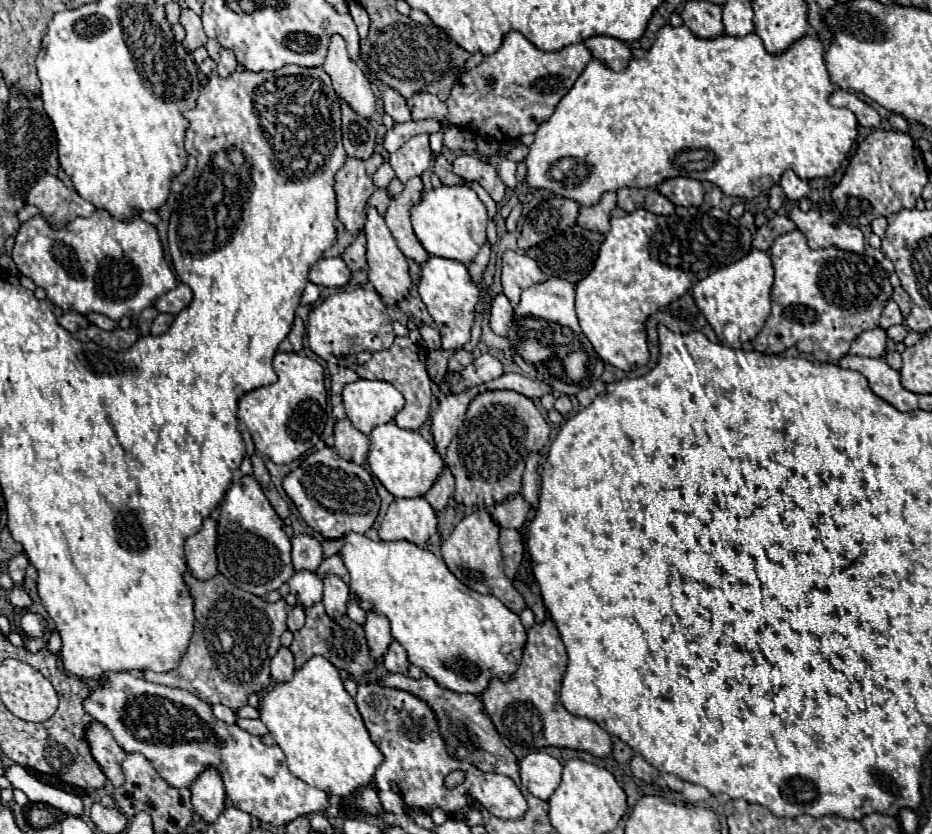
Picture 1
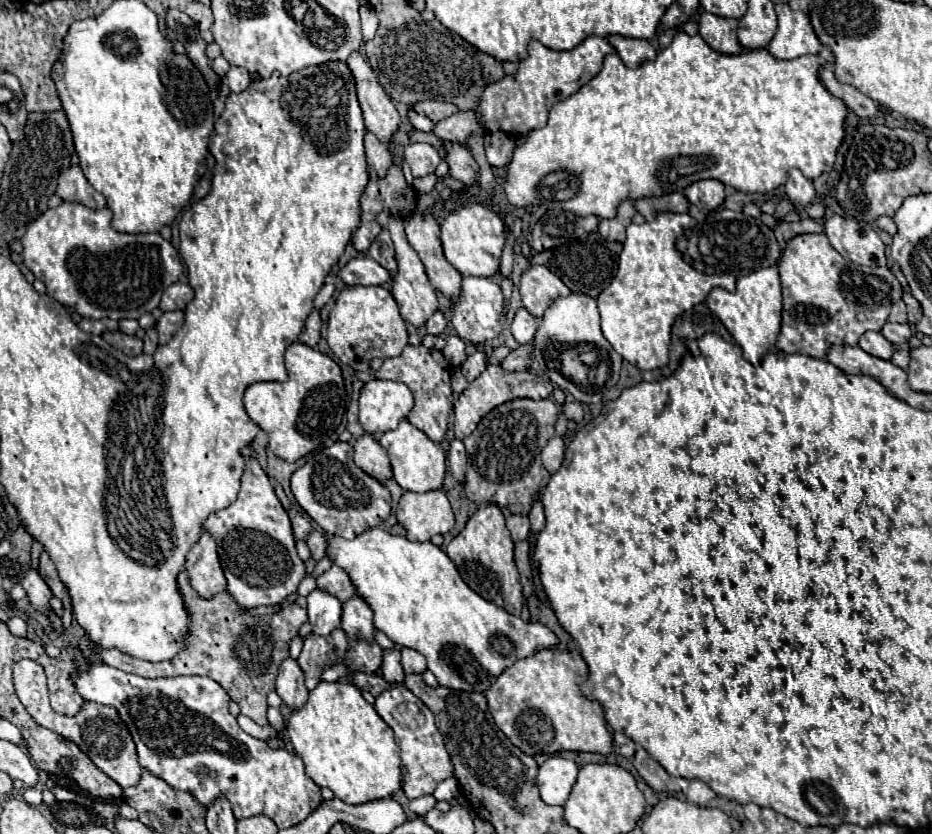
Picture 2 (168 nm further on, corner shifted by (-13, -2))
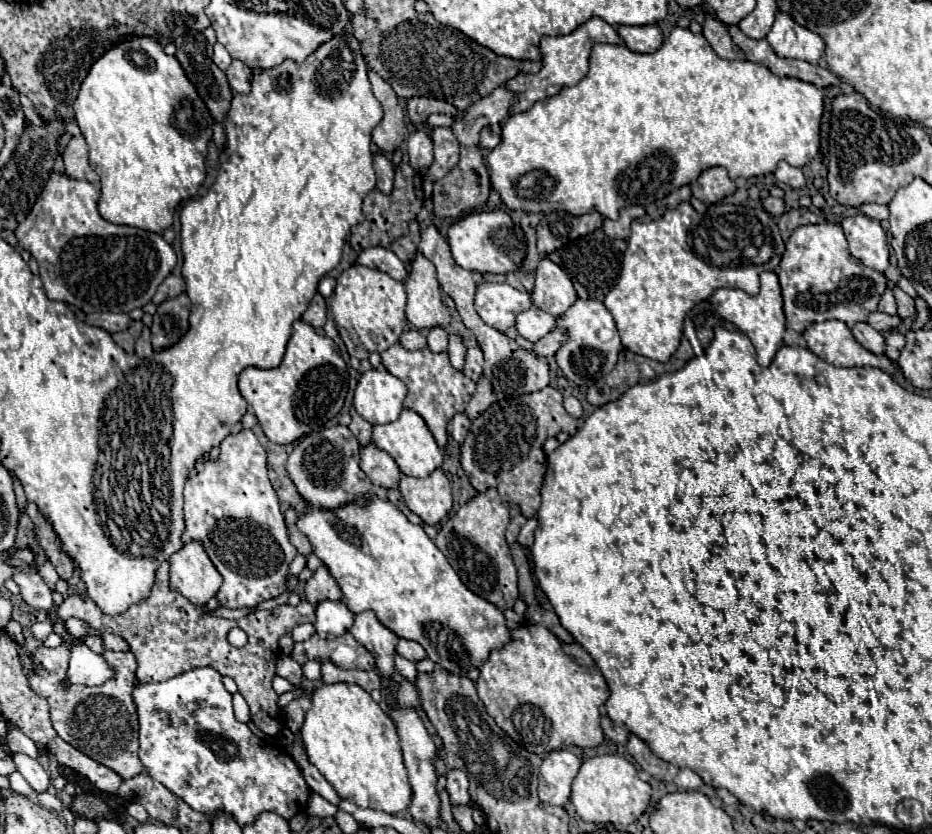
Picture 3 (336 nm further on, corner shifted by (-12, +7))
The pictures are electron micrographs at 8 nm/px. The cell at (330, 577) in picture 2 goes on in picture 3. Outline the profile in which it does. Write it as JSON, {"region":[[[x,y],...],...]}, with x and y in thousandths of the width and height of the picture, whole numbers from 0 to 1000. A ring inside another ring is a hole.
{"region":[[[343,679],[337,691],[326,703],[326,719],[330,719],[335,727],[348,722],[348,719],[367,719],[367,710],[363,707],[363,700],[358,693],[354,693],[354,686],[350,679]]]}

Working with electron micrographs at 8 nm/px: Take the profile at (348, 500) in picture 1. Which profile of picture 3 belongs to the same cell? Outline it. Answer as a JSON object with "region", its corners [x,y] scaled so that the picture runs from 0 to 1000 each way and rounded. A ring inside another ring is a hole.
{"region":[[[354,511],[343,518],[335,518],[326,523],[309,547],[309,566],[313,578],[318,580],[324,597],[335,602],[335,607],[345,609],[363,609],[380,597],[397,597],[399,578],[386,564],[386,535],[380,520],[371,511]]]}

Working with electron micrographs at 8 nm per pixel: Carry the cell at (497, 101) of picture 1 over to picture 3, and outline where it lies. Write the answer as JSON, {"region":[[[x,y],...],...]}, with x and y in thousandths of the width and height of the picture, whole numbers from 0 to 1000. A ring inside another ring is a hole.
{"region":[[[633,22],[631,26],[627,26],[624,31],[620,31],[616,38],[607,41],[607,43],[592,43],[592,46],[582,46],[579,50],[579,60],[582,60],[582,84],[577,89],[558,89],[556,94],[549,94],[547,98],[543,98],[541,103],[556,110],[556,115],[552,118],[547,134],[562,134],[567,132],[573,122],[584,120],[588,115],[594,115],[597,110],[601,110],[605,103],[616,103],[620,101],[629,86],[631,86],[631,70],[633,70],[633,60],[637,53],[642,50],[650,50],[650,53],[667,53],[667,46],[663,43],[661,34],[655,31],[652,26],[648,26],[646,22]]]}

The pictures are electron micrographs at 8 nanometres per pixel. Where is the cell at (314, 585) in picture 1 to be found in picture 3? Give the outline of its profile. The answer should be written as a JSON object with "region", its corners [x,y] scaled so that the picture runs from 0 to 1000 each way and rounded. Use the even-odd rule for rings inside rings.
{"region":[[[343,722],[339,727],[339,758],[343,765],[358,767],[373,758],[380,748],[380,736],[371,731],[369,722]]]}

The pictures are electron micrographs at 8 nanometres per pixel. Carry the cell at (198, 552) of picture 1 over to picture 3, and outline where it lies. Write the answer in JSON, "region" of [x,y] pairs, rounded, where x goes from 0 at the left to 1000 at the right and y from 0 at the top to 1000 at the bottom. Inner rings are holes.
{"region":[[[204,650],[182,667],[182,707],[195,712],[206,724],[219,727],[238,703],[238,691],[217,659],[215,650]]]}

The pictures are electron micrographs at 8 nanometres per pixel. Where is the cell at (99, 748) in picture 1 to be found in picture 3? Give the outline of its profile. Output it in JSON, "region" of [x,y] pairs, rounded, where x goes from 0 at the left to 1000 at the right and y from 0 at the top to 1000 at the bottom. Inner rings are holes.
{"region":[[[69,770],[67,775],[54,779],[43,775],[34,787],[36,794],[52,803],[52,811],[43,813],[39,806],[32,808],[32,823],[36,830],[45,832],[56,849],[56,868],[62,882],[77,892],[82,899],[92,904],[94,909],[120,921],[131,933],[144,933],[155,926],[155,918],[148,909],[148,856],[142,837],[144,808],[146,808],[146,789],[142,782],[120,782],[112,779],[107,787],[116,794],[116,799],[124,806],[109,823],[88,823],[73,818],[71,801],[75,789],[75,777],[79,772]]]}

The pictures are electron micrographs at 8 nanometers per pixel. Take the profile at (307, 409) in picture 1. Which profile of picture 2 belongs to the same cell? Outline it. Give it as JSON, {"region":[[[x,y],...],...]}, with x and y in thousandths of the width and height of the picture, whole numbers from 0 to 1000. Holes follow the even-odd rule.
{"region":[[[314,411],[306,421],[310,454],[306,459],[271,459],[265,464],[261,483],[265,498],[289,522],[289,538],[308,555],[317,555],[347,534],[364,512],[372,471],[364,438],[336,416]]]}

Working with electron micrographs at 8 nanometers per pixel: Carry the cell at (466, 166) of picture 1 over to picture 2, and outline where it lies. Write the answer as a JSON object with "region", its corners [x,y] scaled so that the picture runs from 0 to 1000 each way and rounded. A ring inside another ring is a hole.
{"region":[[[492,171],[484,174],[484,179],[480,181],[480,195],[482,195],[482,210],[486,215],[497,217],[499,222],[514,219],[514,198],[497,174]]]}

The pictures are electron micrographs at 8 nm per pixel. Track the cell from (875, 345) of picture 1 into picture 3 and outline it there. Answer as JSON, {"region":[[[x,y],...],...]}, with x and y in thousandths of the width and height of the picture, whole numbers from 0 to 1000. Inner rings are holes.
{"region":[[[918,388],[914,393],[916,405],[921,408],[921,412],[929,420],[933,420],[936,424],[948,424],[948,405],[942,396],[938,396],[931,388]]]}

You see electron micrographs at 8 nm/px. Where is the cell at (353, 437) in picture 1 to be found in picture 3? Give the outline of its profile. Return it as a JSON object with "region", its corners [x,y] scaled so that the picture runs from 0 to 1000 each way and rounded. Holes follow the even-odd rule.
{"region":[[[401,532],[386,540],[386,561],[393,566],[401,583],[410,583],[414,588],[427,585],[427,578],[431,573],[431,566],[425,559],[423,549]]]}

